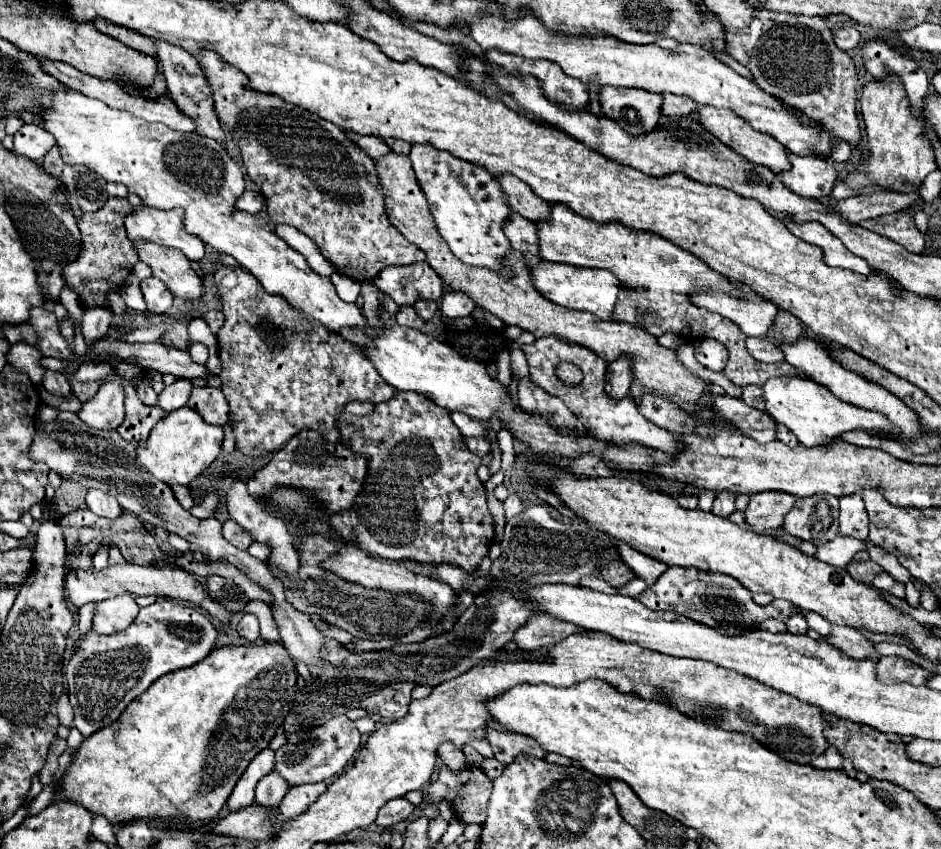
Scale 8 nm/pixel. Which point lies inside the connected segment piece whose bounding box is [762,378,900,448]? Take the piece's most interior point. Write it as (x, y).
(810, 411)

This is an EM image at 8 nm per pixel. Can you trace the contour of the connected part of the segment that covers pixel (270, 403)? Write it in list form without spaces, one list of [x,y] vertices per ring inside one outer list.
[[[220,266],[214,272],[216,288],[222,296],[226,322],[216,334],[218,354],[222,360],[222,392],[230,406],[230,426],[236,438],[236,448],[250,458],[266,456],[286,444],[302,430],[316,430],[328,442],[338,442],[336,418],[348,402],[360,400],[380,404],[394,396],[394,388],[384,382],[364,350],[342,336],[330,336],[324,328],[310,328],[308,320],[298,314],[282,296],[270,296],[260,288],[258,280],[244,268]]]

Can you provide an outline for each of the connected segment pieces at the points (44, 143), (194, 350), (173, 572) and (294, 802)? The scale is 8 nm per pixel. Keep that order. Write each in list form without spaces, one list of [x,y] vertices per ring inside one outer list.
[[[24,124],[16,134],[14,134],[14,154],[26,156],[34,162],[42,162],[44,154],[56,146],[56,140],[48,136],[48,132],[36,124]]]
[[[199,342],[190,346],[189,353],[192,360],[198,364],[205,364],[208,360],[208,348]]]
[[[116,564],[116,566],[106,566],[102,570],[88,568],[88,570],[72,570],[64,578],[64,588],[68,594],[68,600],[76,606],[88,604],[88,602],[102,602],[120,594],[128,596],[164,596],[164,598],[174,598],[182,602],[192,602],[200,608],[204,608],[210,616],[218,618],[220,622],[228,624],[232,620],[232,612],[228,612],[224,606],[220,606],[212,596],[208,596],[206,586],[190,572],[178,568],[178,566],[136,566],[136,564]]]
[[[316,782],[316,784],[302,784],[296,788],[290,788],[288,794],[284,796],[284,800],[280,802],[280,814],[284,818],[294,818],[304,814],[304,810],[314,804],[318,800],[320,794],[326,792],[326,784],[324,782]]]

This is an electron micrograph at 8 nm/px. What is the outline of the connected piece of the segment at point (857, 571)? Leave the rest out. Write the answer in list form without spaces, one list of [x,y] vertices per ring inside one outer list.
[[[866,560],[866,562],[850,562],[850,564],[846,566],[846,570],[848,570],[848,574],[850,574],[854,580],[864,582],[864,584],[870,584],[876,574],[884,572],[884,568],[878,566],[876,562],[872,562],[872,560]]]

